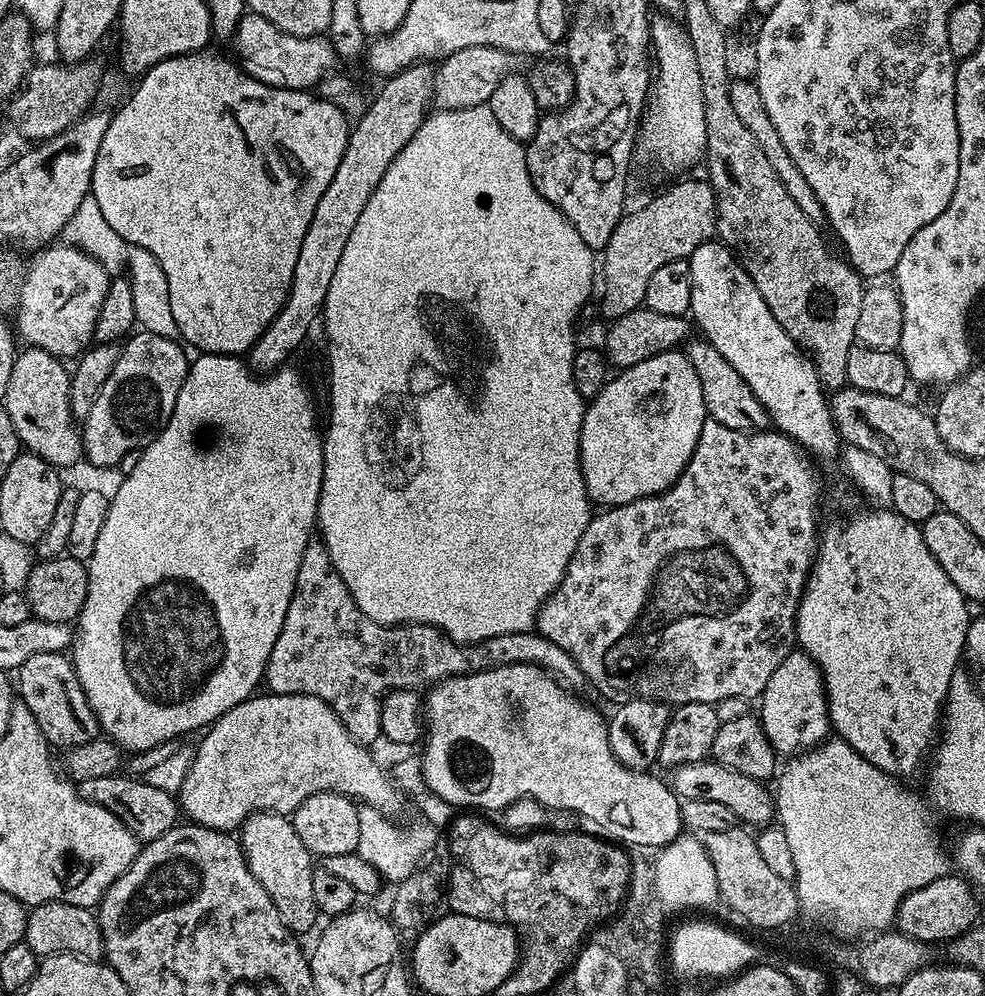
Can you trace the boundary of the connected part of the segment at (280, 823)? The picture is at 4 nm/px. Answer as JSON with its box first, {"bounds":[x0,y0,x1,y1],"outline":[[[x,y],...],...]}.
{"bounds":[238,812,318,934],"outline":[[[255,812],[244,821],[238,832],[240,847],[244,849],[244,857],[250,866],[250,874],[262,882],[262,890],[270,894],[270,902],[278,910],[282,922],[294,934],[308,932],[318,921],[316,903],[314,902],[313,879],[314,857],[306,846],[302,846],[302,838],[298,838],[298,830],[294,830],[291,819],[279,812]]]}

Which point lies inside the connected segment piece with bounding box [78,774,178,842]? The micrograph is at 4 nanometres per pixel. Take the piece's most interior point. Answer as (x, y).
(147, 812)

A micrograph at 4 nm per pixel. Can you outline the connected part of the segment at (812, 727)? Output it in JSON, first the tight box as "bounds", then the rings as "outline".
{"bounds":[758,650,830,754],"outline":[[[793,650],[770,674],[763,692],[758,697],[760,725],[770,738],[770,746],[778,754],[803,754],[824,743],[830,736],[828,696],[824,693],[824,679],[816,663],[806,653]]]}

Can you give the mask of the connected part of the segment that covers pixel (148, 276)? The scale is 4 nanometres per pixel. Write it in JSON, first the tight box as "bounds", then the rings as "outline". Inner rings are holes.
{"bounds":[62,194,181,340],"outline":[[[90,194],[84,199],[82,206],[74,210],[74,218],[66,222],[62,236],[72,247],[89,252],[106,272],[118,274],[121,273],[118,271],[126,268],[125,273],[134,292],[137,325],[143,331],[158,334],[159,337],[167,340],[181,339],[178,322],[174,322],[174,314],[170,311],[170,286],[166,286],[166,274],[162,274],[162,266],[158,266],[158,258],[154,258],[154,254],[150,254],[148,250],[126,242],[121,235],[115,233],[110,222],[106,222],[98,202]]]}

